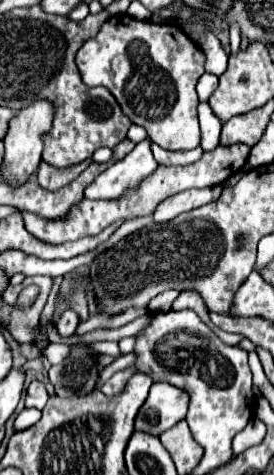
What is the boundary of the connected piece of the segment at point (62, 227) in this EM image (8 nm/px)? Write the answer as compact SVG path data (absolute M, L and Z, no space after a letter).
M219 145L217 149L209 151L209 153L203 153L203 157L191 165L185 165L185 167L163 167L159 165L157 171L147 177L141 187L131 193L129 197L121 197L117 201L83 201L81 205L75 205L71 209L71 213L67 215L67 219L57 219L57 221L47 221L47 219L41 219L37 215L31 215L31 213L23 213L23 219L25 219L25 229L39 241L47 241L49 245L61 245L61 243L67 243L67 241L77 241L81 237L89 237L89 235L97 235L101 233L103 229L107 229L107 225L113 225L115 221L129 221L129 219L137 219L137 217L147 217L155 211L155 207L175 195L175 193L181 193L185 189L203 189L203 187L213 187L213 185L221 185L225 179L229 179L233 173L237 173L245 161L247 161L247 155L249 155L249 147L247 145L229 145L229 147L223 147Z

